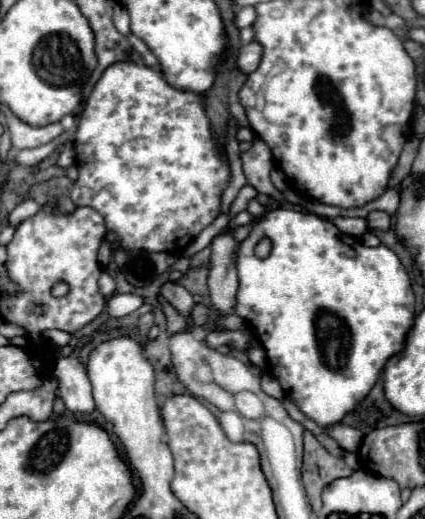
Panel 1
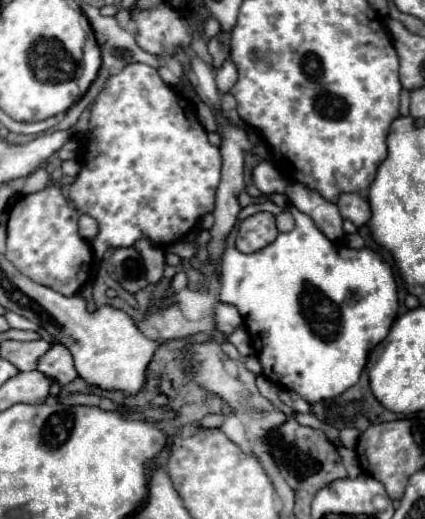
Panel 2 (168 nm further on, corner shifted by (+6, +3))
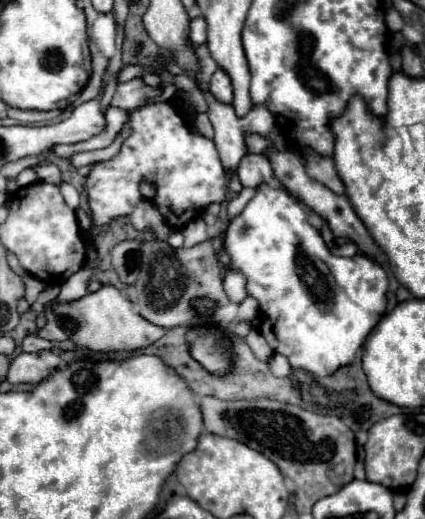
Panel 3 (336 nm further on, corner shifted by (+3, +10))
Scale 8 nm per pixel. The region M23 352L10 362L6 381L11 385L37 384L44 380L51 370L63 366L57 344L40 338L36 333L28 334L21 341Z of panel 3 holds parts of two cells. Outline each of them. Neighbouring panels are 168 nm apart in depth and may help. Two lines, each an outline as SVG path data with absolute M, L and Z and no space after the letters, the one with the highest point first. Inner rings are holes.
M32 333L23 338L20 348L26 353L40 353L45 349L57 349L57 344L40 338L36 333Z
M45 349L40 353L18 353L10 362L6 381L11 385L37 384L44 380L51 370L63 366L62 356L57 349Z

